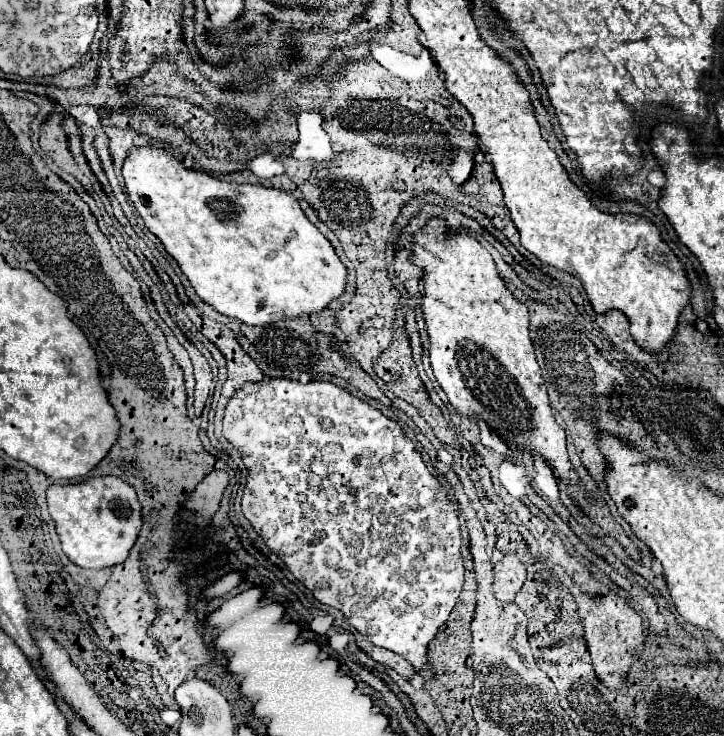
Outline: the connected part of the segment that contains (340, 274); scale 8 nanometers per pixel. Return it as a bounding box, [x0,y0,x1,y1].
[123,147,349,325]

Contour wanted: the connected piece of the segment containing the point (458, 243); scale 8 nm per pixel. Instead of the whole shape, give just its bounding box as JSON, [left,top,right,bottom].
[413,219,579,485]

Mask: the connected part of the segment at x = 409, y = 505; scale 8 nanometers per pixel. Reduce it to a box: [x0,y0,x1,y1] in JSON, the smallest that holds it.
[223,379,465,679]

